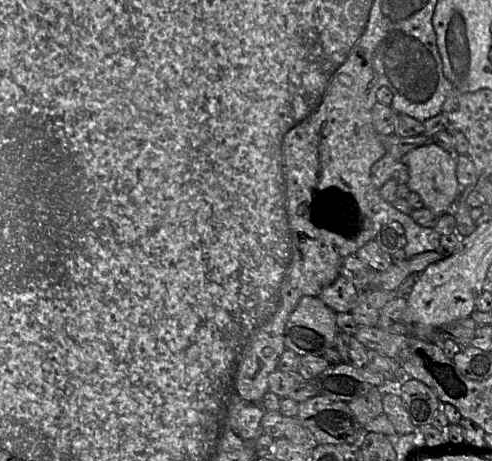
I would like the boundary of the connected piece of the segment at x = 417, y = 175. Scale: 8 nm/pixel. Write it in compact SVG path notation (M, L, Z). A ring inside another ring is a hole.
M431 143L411 150L399 162L403 162L408 166L409 181L407 186L410 191L419 194L424 207L438 215L452 212L454 202L462 189L456 176L455 154L451 154L438 145Z

